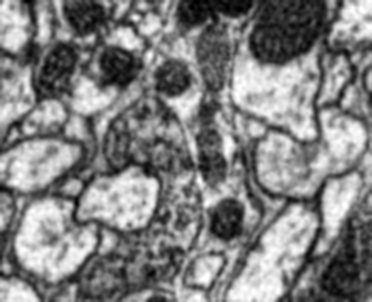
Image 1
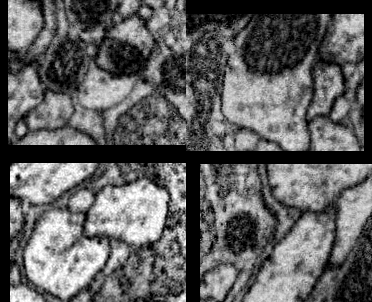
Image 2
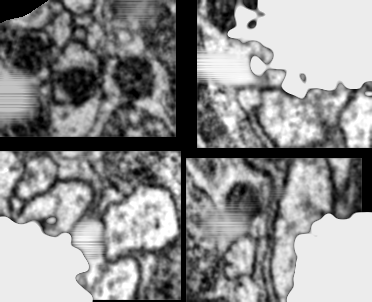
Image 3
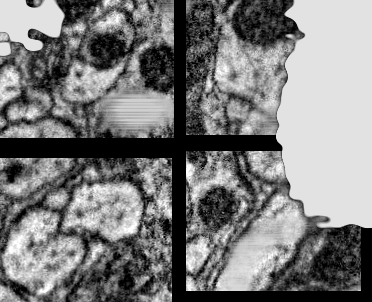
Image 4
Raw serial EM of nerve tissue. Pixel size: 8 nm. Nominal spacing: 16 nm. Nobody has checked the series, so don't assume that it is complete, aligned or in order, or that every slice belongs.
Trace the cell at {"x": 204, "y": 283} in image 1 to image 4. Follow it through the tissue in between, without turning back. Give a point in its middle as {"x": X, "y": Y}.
{"x": 191, "y": 259}

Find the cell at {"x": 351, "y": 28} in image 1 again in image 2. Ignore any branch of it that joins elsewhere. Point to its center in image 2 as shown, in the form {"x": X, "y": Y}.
{"x": 356, "y": 28}

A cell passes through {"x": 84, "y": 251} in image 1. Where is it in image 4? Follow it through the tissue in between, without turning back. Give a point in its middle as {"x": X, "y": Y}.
{"x": 36, "y": 256}

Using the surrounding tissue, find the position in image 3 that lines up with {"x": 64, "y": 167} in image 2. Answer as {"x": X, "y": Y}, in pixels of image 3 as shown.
{"x": 63, "y": 206}

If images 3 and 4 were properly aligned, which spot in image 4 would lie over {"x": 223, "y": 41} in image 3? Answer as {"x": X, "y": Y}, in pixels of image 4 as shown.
{"x": 236, "y": 48}

